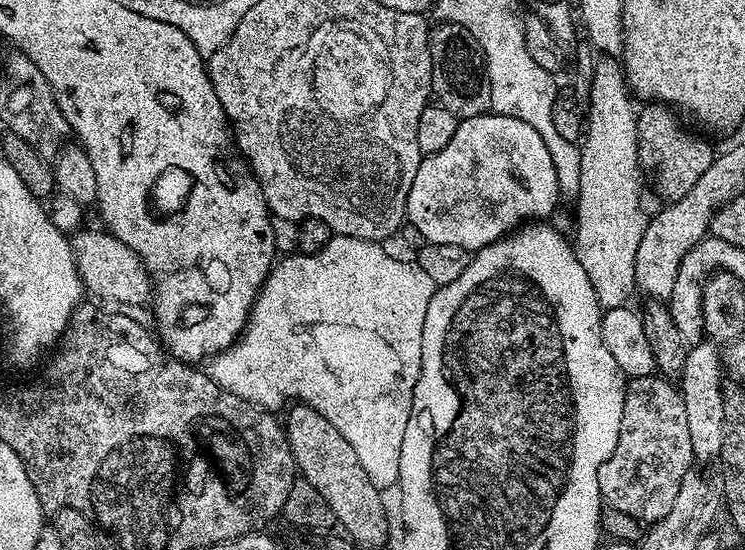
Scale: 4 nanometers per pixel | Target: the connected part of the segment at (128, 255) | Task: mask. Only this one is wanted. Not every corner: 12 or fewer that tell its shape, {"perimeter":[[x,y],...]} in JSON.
{"perimeter":[[107,231],[71,237],[80,281],[113,305],[149,291],[140,257]]}

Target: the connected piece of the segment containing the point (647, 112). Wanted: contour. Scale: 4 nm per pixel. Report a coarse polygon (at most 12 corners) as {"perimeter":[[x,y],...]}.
{"perimeter":[[669,105],[636,114],[643,179],[686,198],[714,151]]}

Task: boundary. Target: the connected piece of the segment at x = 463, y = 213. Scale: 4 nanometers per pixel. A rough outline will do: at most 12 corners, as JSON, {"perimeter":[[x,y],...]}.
{"perimeter":[[489,110],[421,159],[406,220],[469,254],[562,197],[542,134]]}

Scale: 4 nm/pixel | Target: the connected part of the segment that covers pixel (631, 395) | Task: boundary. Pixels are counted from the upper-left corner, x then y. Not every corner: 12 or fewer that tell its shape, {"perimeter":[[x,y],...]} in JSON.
{"perimeter":[[679,387],[624,389],[603,503],[642,522],[670,514],[693,471]]}

